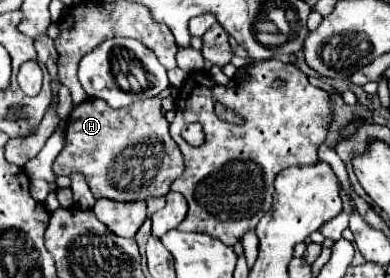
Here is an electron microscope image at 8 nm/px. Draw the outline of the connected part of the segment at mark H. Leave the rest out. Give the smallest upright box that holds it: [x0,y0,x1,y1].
[54,97,184,201]

